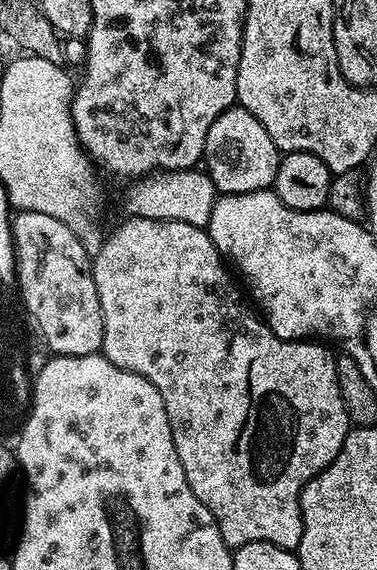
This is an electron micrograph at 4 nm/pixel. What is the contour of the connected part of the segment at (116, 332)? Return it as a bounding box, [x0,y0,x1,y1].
[91,216,350,550]

